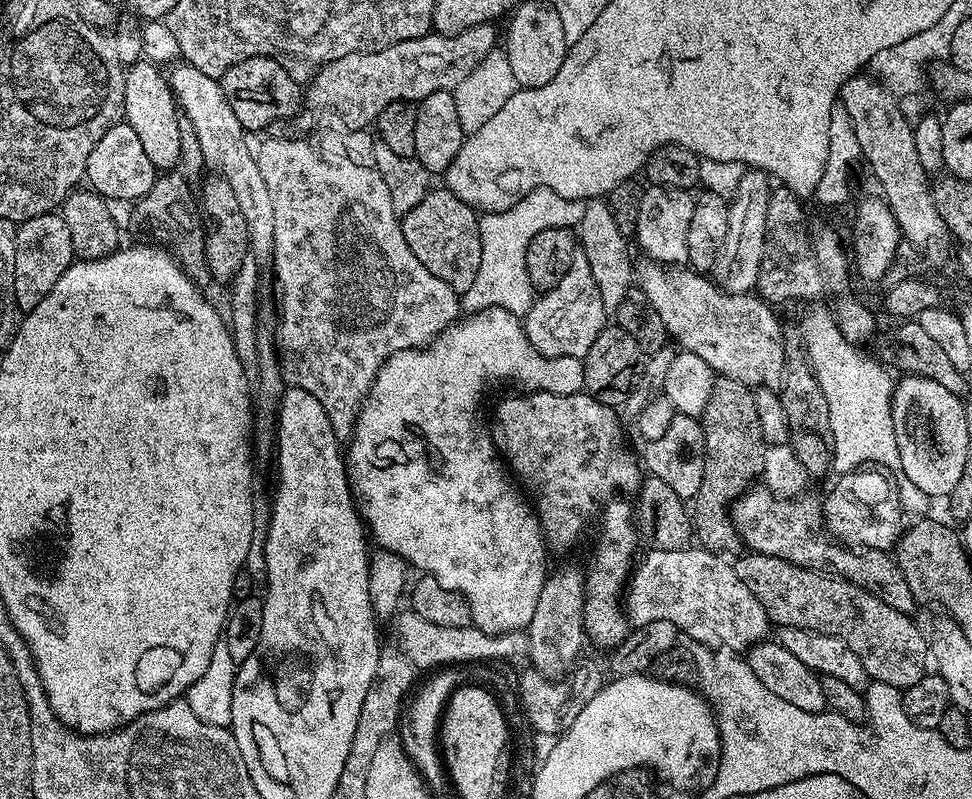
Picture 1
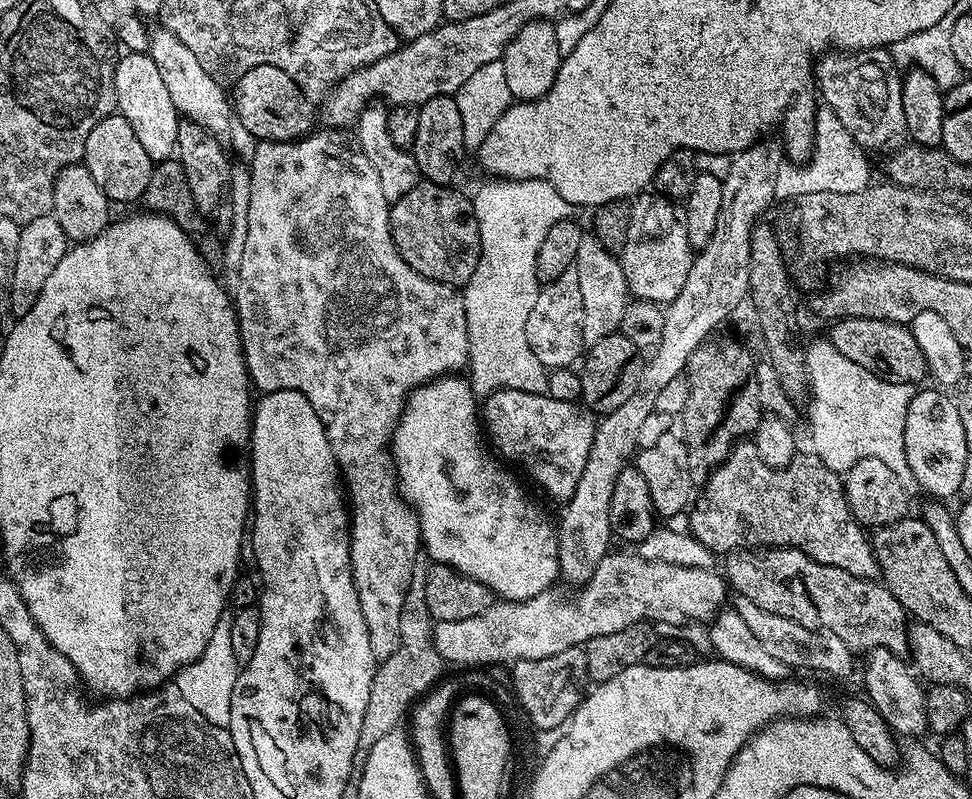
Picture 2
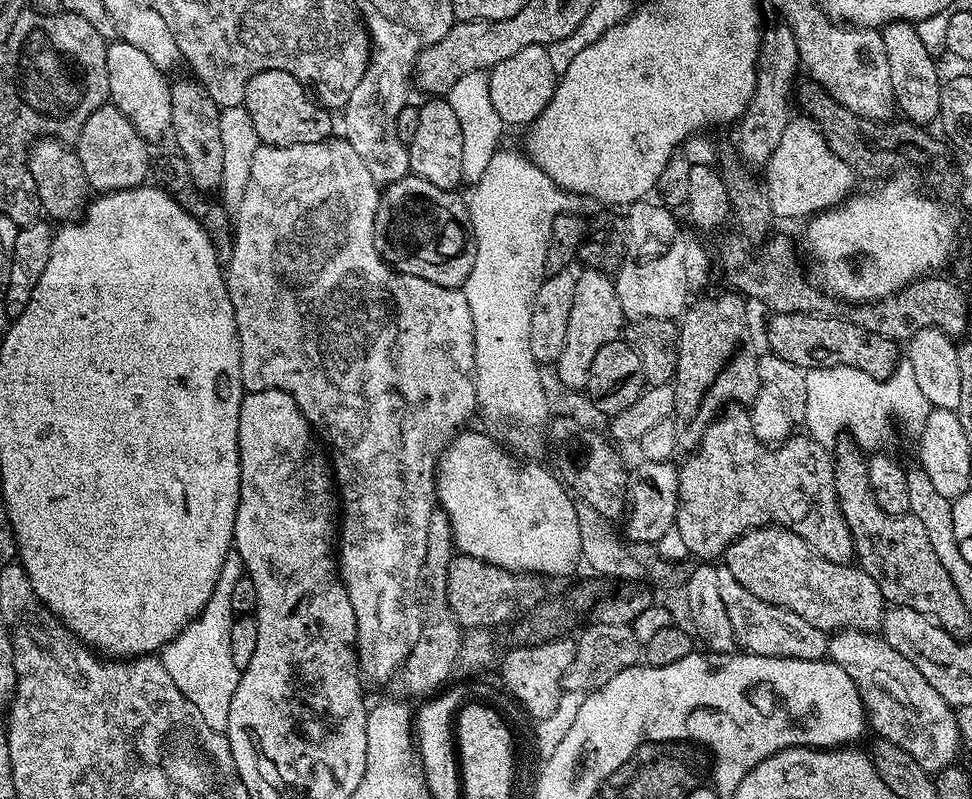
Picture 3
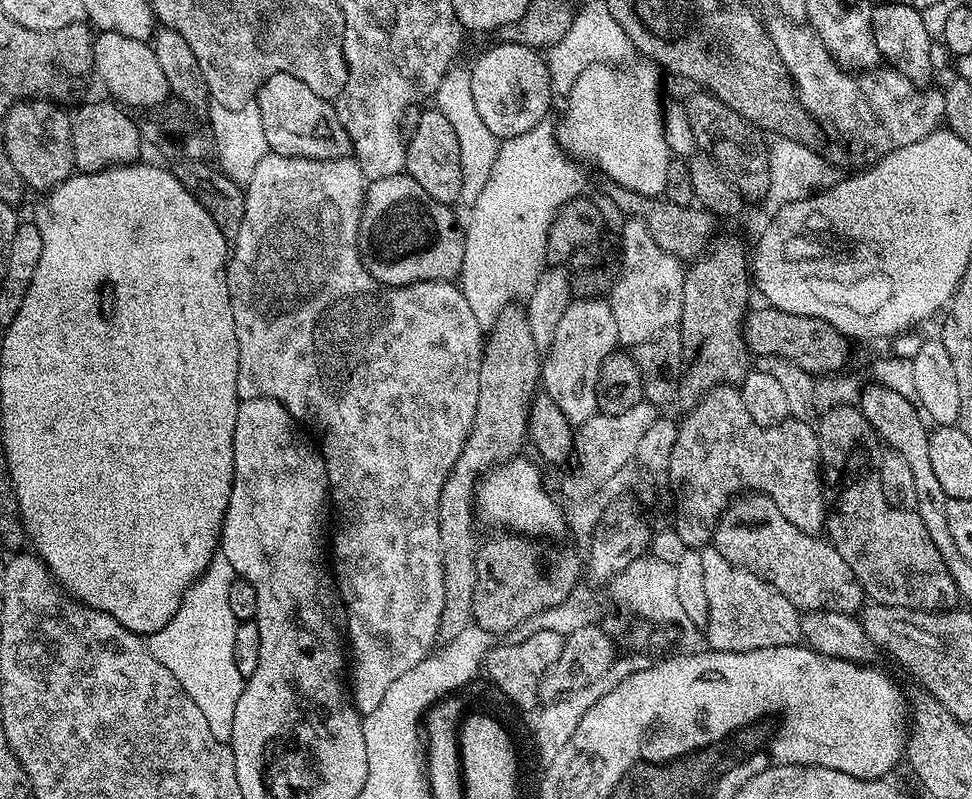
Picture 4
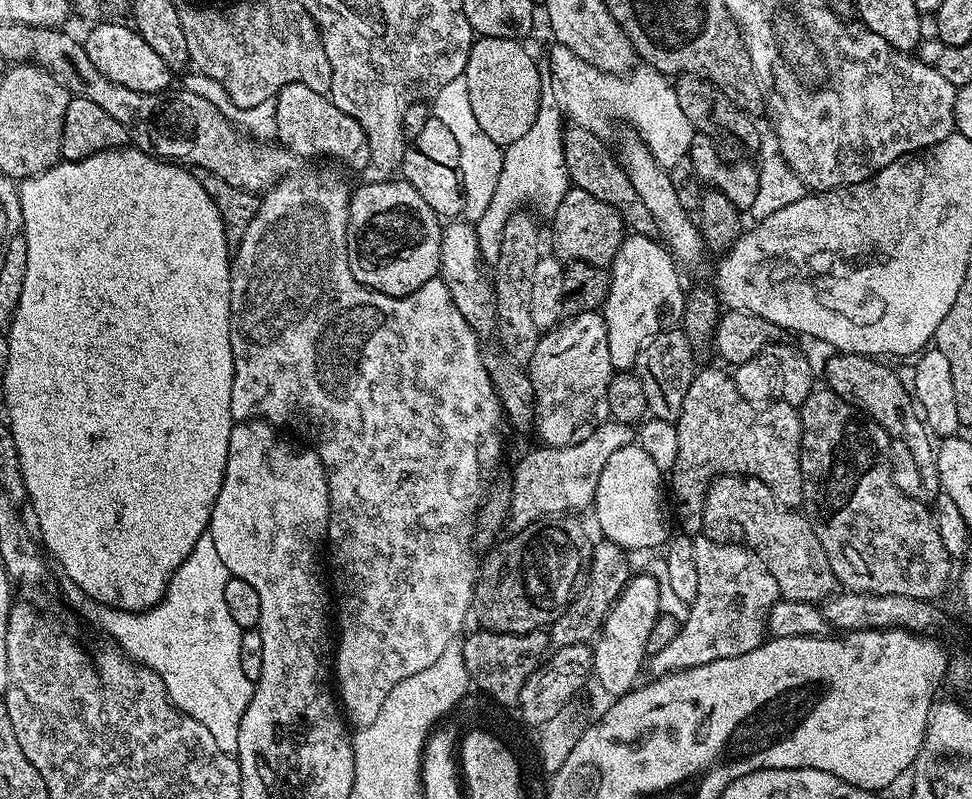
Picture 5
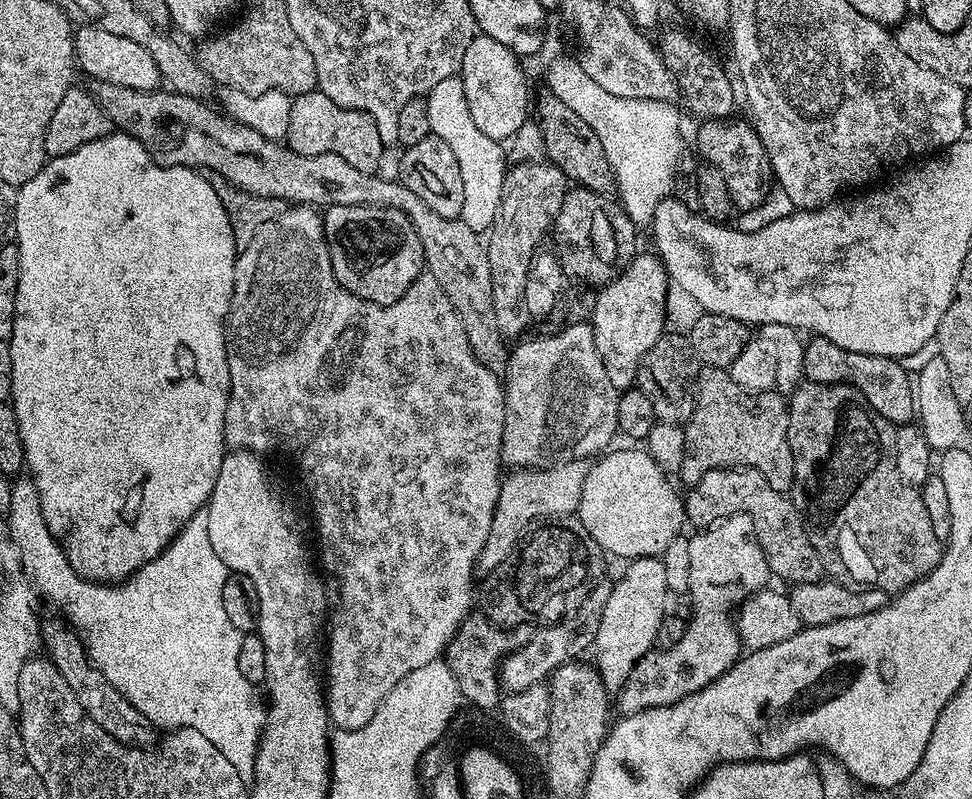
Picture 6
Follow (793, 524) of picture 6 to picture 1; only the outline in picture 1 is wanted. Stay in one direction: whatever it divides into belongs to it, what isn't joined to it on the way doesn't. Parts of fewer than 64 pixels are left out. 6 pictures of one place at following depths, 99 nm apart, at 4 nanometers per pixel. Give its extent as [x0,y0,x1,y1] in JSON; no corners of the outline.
[734,552,930,690]

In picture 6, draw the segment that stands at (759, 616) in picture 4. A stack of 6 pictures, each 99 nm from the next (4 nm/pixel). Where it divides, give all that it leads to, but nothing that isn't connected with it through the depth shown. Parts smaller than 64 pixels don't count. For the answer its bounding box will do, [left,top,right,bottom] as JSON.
[618,512,770,713]

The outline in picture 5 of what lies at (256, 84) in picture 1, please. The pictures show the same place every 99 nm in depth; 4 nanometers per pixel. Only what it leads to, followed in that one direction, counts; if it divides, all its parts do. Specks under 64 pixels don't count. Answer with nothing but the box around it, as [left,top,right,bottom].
[275,84,371,169]

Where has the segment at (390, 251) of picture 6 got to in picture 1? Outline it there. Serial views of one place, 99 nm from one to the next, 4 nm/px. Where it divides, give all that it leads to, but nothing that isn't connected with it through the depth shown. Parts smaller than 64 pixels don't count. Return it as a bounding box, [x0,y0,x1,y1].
[400,186,482,294]

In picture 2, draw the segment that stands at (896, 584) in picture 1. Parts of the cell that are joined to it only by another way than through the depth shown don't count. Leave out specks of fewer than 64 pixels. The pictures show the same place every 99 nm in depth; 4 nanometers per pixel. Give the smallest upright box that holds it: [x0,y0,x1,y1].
[687,443,880,580]

